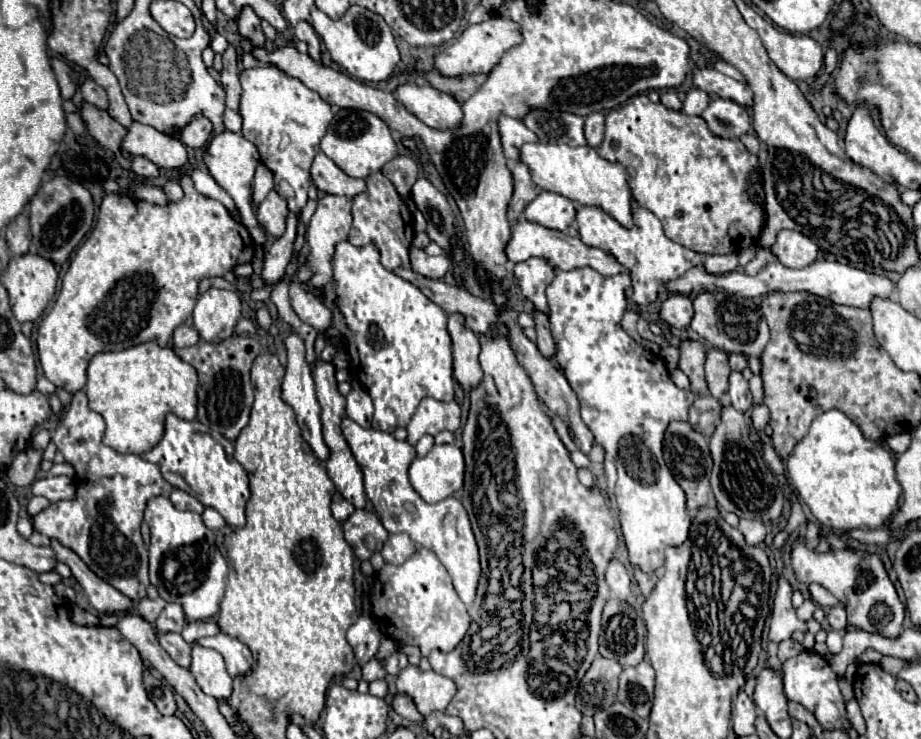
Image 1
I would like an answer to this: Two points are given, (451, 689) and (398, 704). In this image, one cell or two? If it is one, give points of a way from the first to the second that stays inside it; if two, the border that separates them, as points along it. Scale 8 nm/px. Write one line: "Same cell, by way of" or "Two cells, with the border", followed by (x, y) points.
Two cells, with the border (397, 693), (410, 696), (420, 715), (423, 715), (424, 718)

